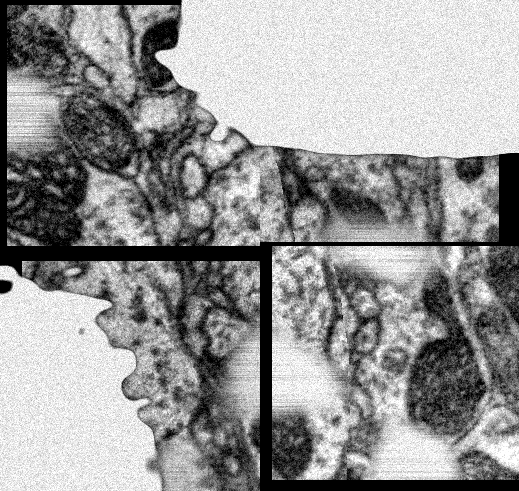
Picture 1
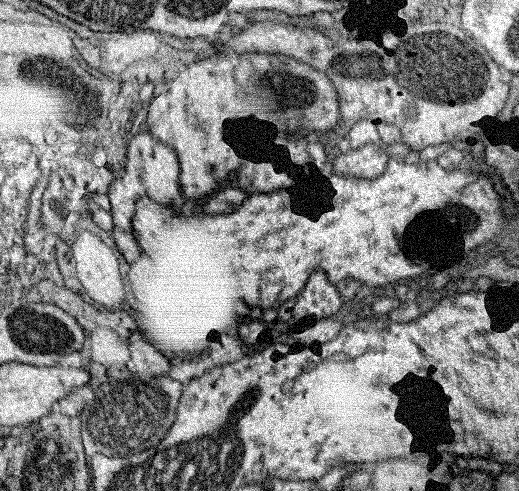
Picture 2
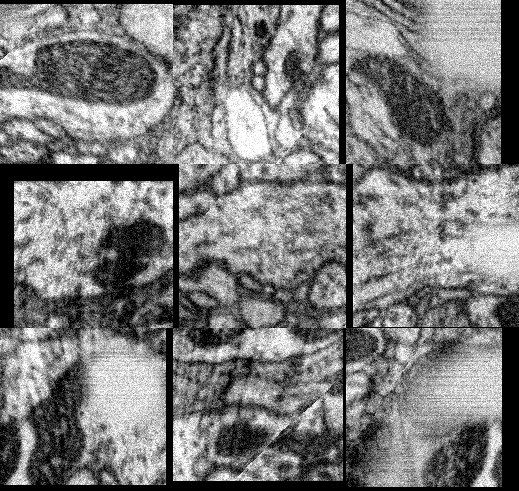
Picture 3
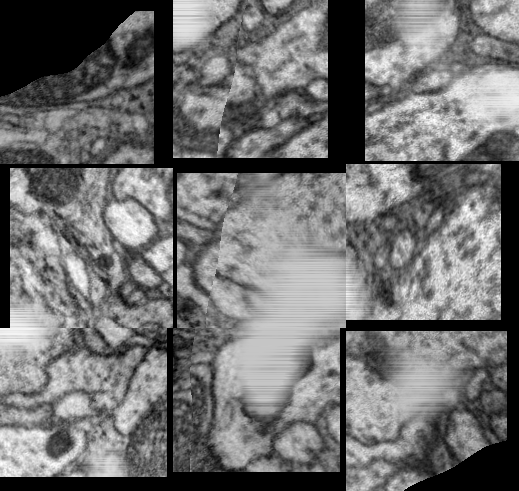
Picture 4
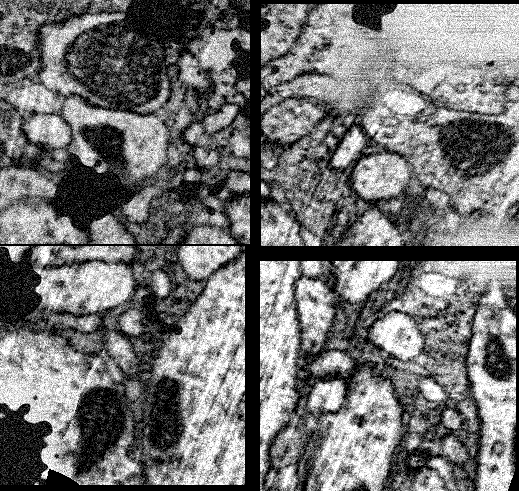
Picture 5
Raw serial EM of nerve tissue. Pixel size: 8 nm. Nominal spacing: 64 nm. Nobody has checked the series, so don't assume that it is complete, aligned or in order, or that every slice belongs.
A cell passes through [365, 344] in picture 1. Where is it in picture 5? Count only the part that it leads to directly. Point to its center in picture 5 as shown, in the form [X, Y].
[327, 395]

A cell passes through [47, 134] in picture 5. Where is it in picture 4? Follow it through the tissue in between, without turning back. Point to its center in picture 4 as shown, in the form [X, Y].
[300, 443]

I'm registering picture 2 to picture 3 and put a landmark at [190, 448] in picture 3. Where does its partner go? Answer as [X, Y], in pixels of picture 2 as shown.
[223, 98]

